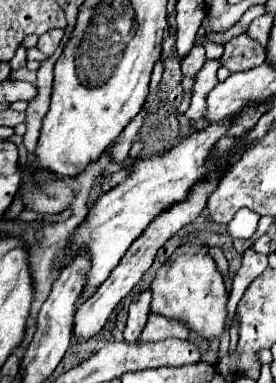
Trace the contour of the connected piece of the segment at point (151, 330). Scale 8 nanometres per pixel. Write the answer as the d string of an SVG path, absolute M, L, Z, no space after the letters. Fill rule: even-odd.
M150 315L150 321L146 323L140 341L138 343L148 343L148 341L162 341L170 337L178 339L188 339L190 330L184 321L174 321L166 319L162 315Z

